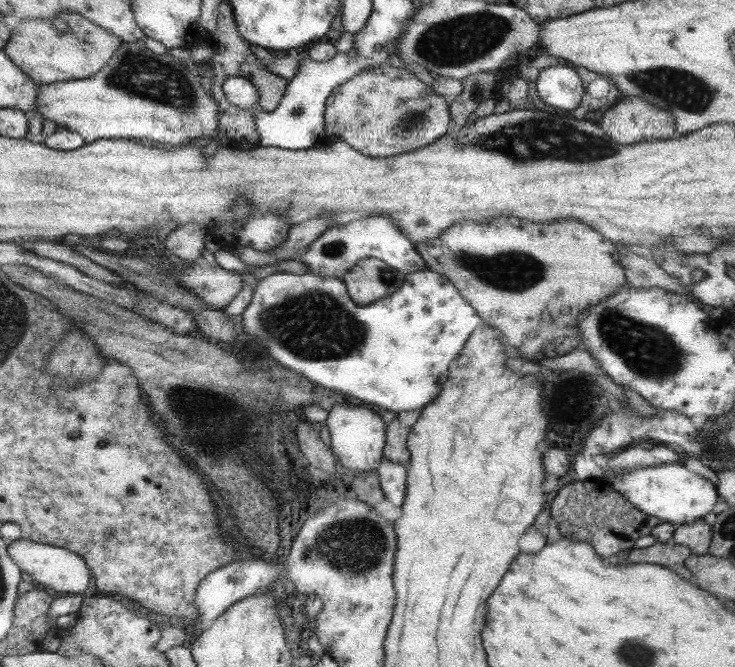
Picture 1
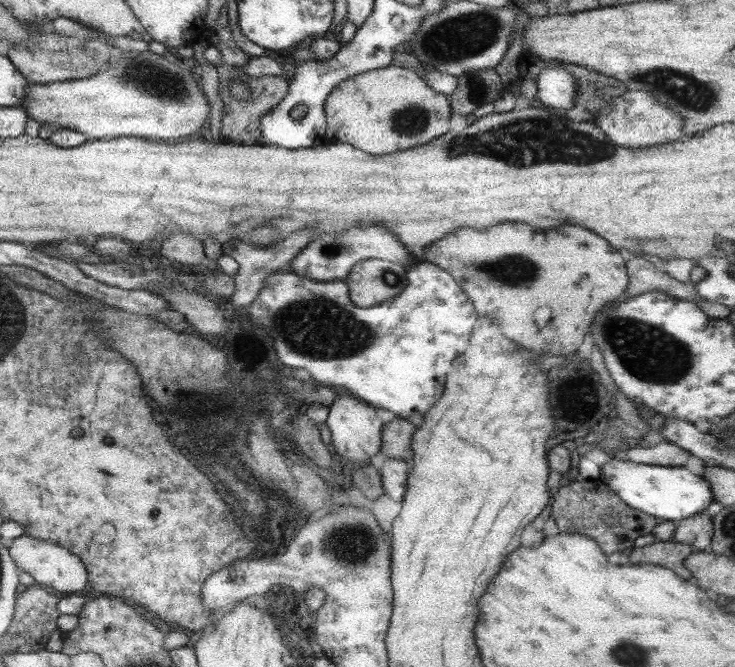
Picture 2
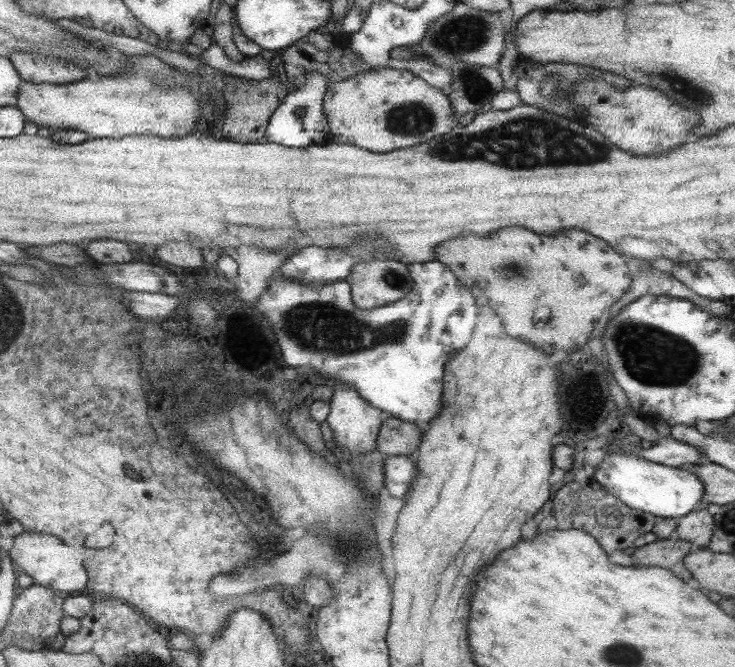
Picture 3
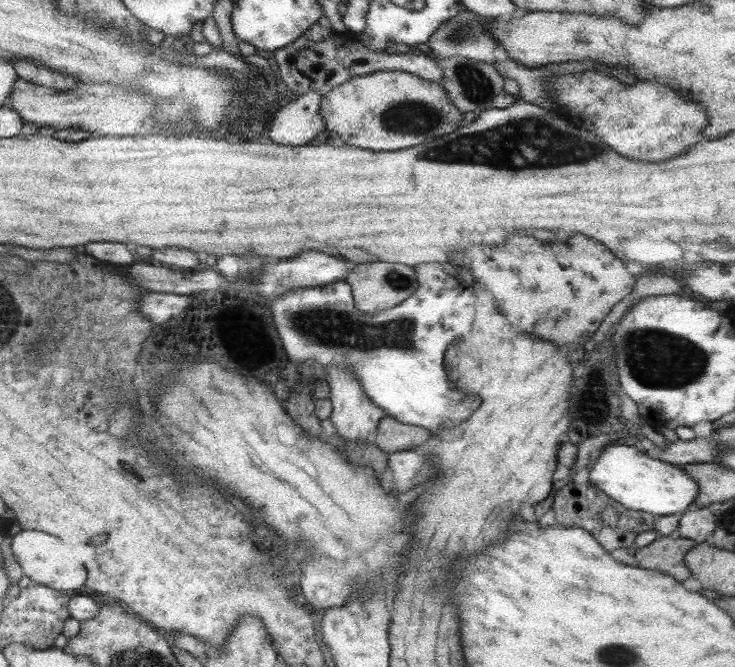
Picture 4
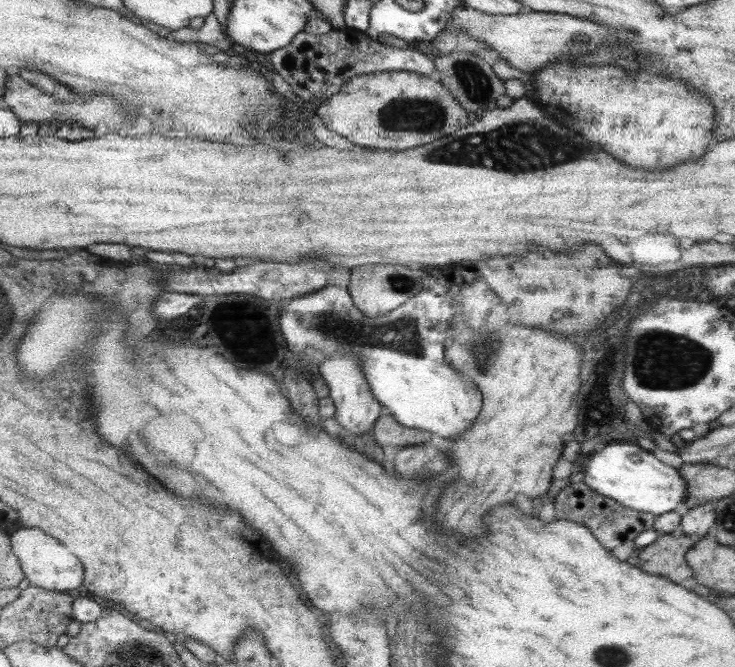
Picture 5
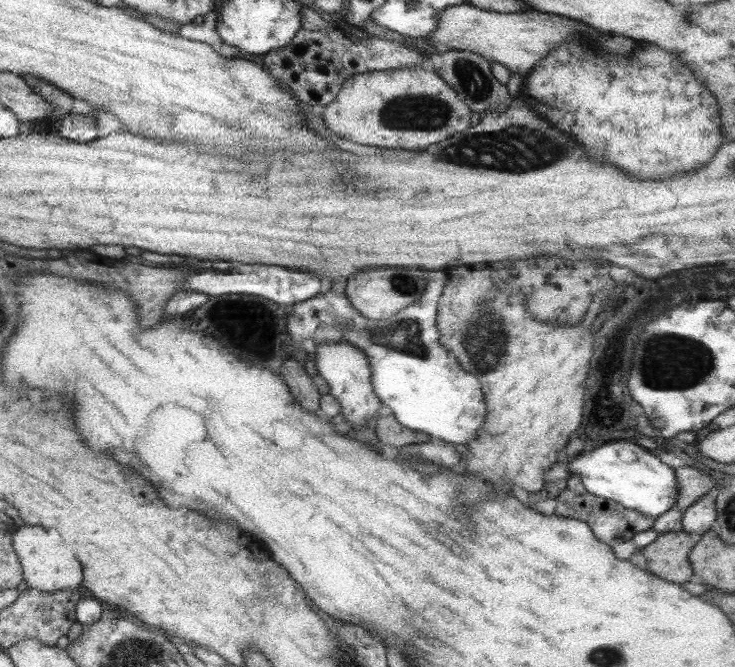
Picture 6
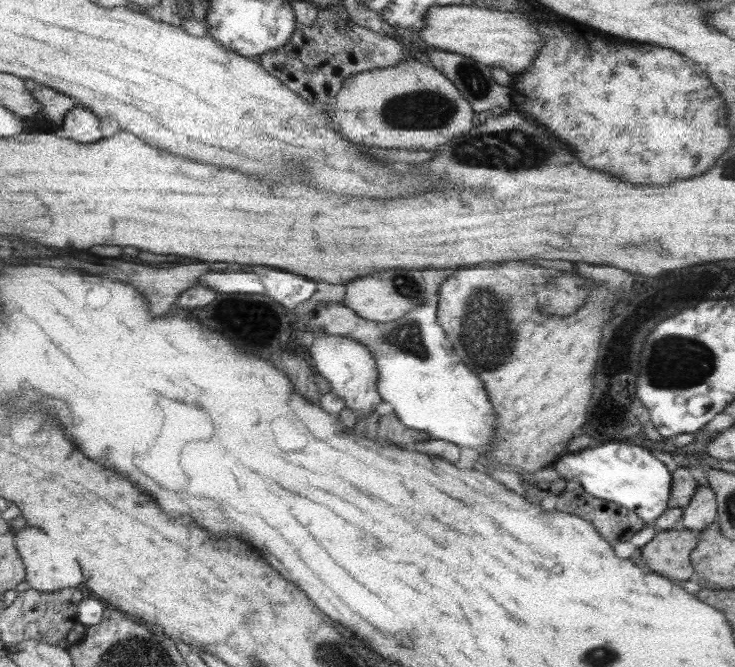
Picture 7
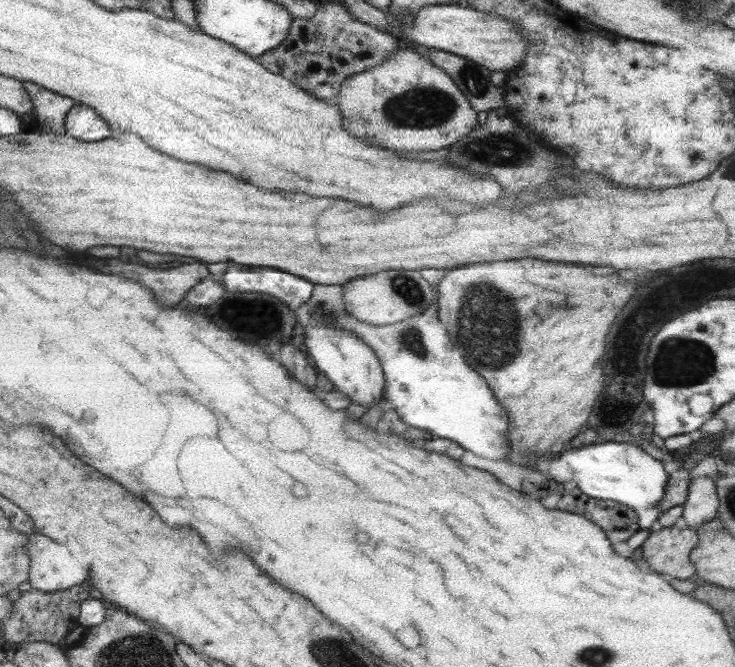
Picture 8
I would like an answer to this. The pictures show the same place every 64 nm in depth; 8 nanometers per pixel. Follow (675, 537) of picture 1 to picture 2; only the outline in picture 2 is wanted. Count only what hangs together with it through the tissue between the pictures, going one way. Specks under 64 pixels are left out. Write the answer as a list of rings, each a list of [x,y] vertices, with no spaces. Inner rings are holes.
[[[707,512],[694,514],[677,522],[672,539],[692,547],[692,552],[707,552],[710,550],[712,537],[712,520]]]

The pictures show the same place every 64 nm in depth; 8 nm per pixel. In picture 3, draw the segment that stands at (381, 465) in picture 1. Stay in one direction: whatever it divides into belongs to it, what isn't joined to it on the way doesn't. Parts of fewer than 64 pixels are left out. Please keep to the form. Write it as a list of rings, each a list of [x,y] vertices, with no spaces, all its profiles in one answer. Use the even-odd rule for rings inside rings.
[[[388,455],[384,457],[382,466],[388,493],[395,498],[406,496],[410,482],[417,475],[416,462],[410,455]]]

